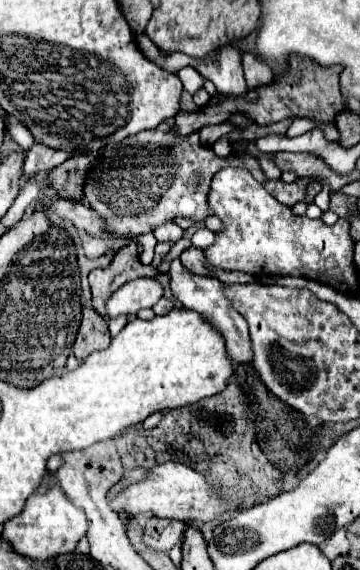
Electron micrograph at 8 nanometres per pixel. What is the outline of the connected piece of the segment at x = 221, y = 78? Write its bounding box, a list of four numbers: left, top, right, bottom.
[171,46,247,96]

